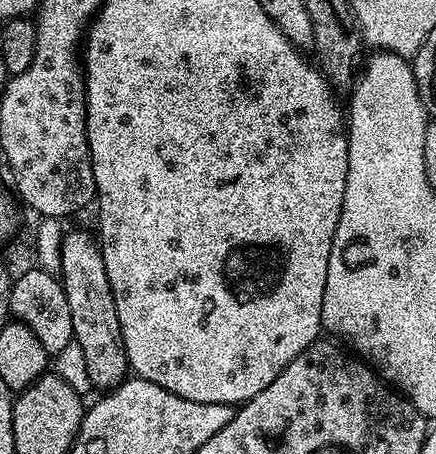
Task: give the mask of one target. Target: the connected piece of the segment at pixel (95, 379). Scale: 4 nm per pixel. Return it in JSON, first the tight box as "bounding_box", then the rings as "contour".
{"bounding_box":[59,228,129,391],"contour":[[[68,228],[63,235],[60,259],[59,273],[65,298],[69,301],[74,340],[85,355],[85,367],[89,371],[92,386],[99,391],[110,391],[127,380],[129,366],[103,256],[99,254],[99,246],[93,240],[92,234],[90,237],[83,229]]]}

